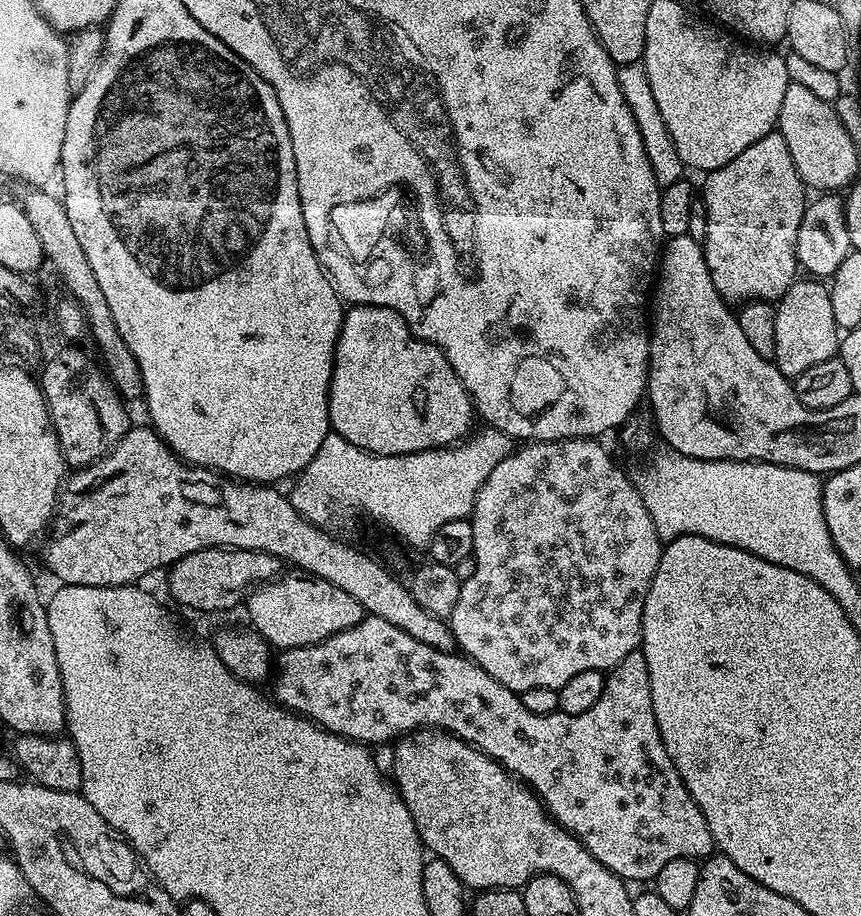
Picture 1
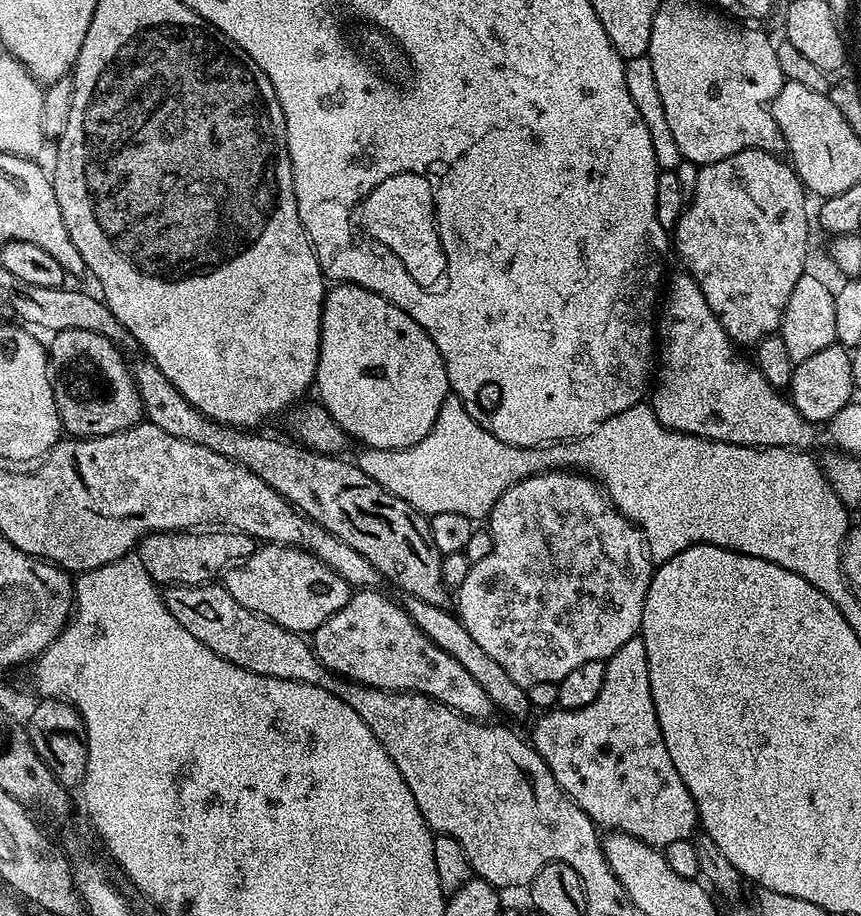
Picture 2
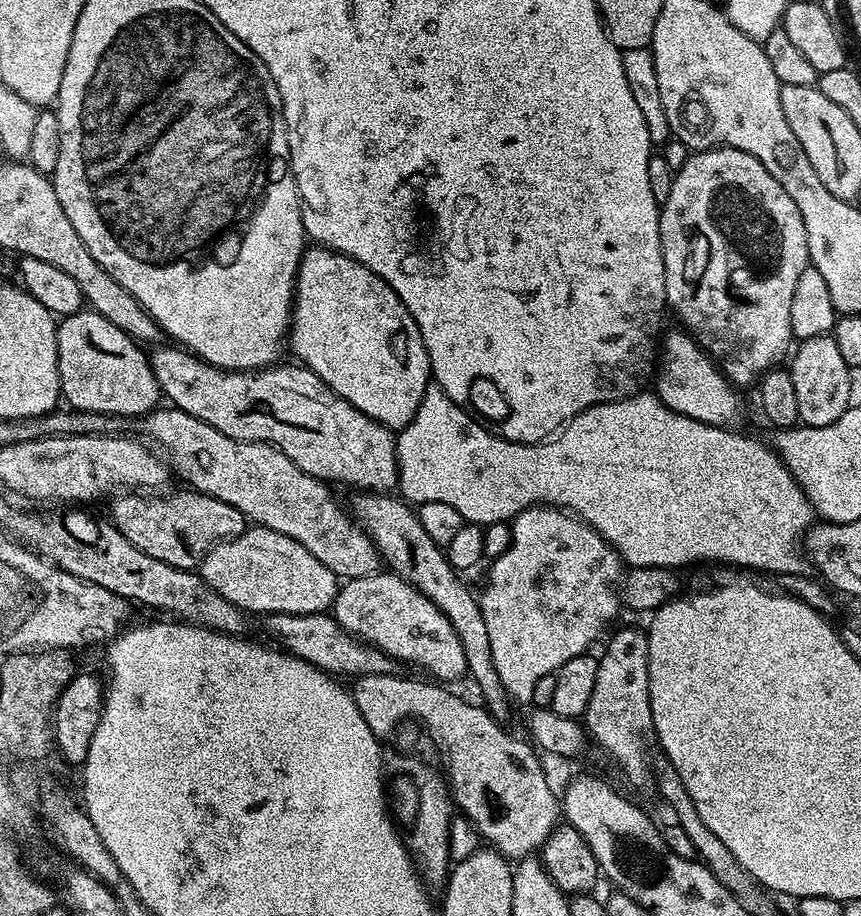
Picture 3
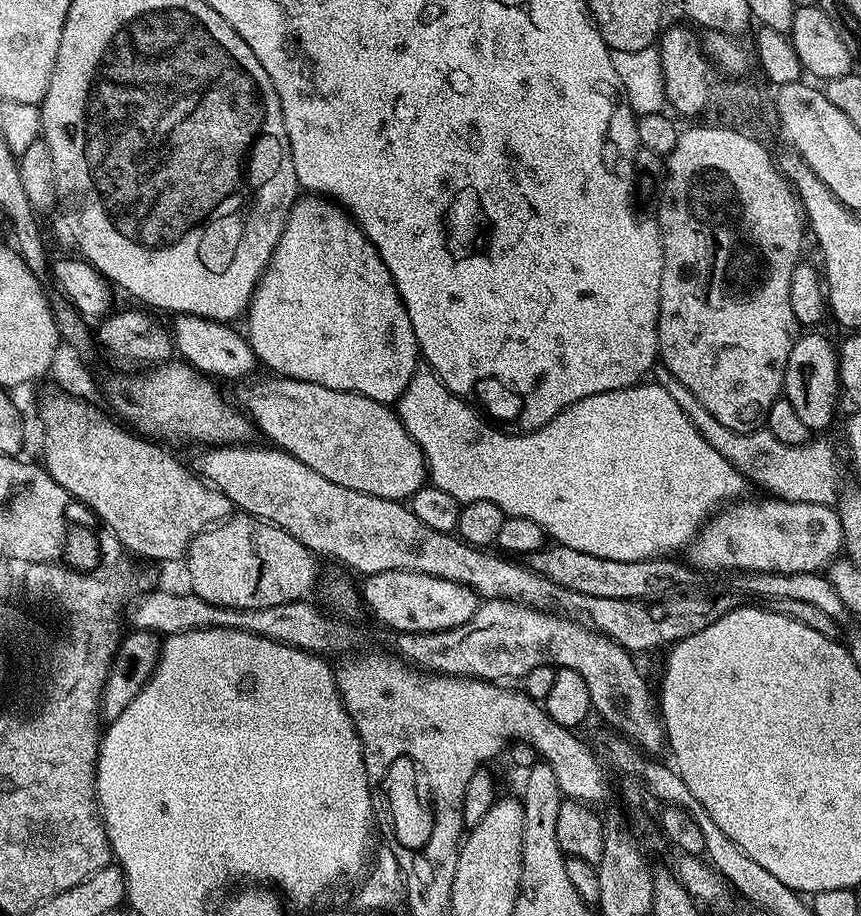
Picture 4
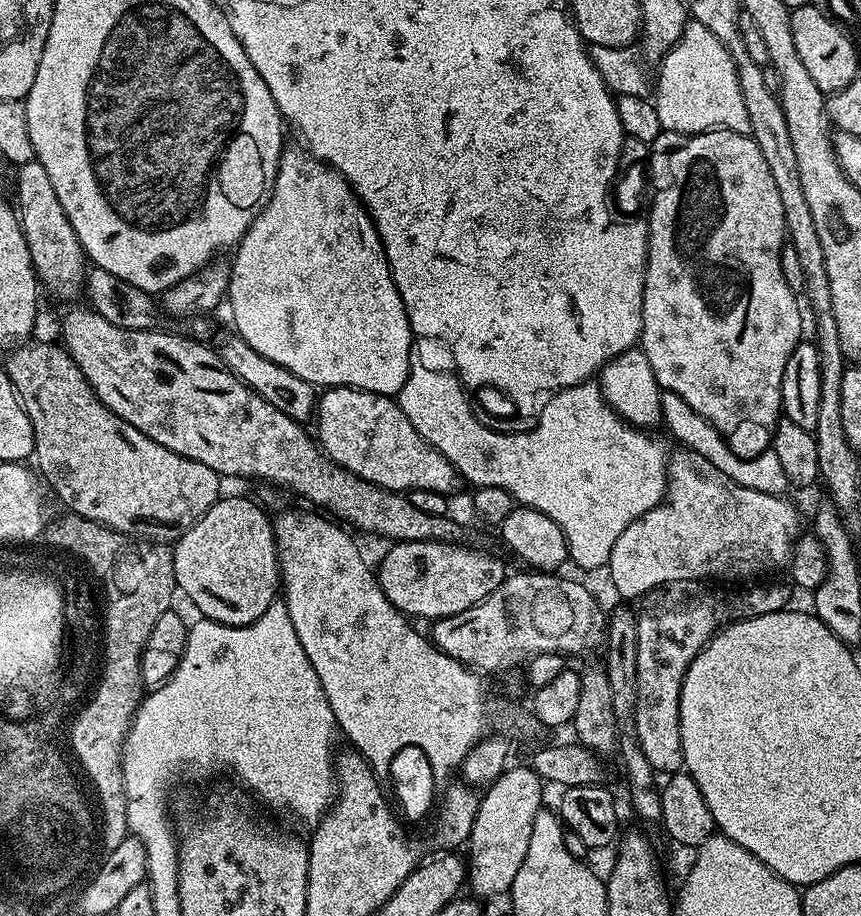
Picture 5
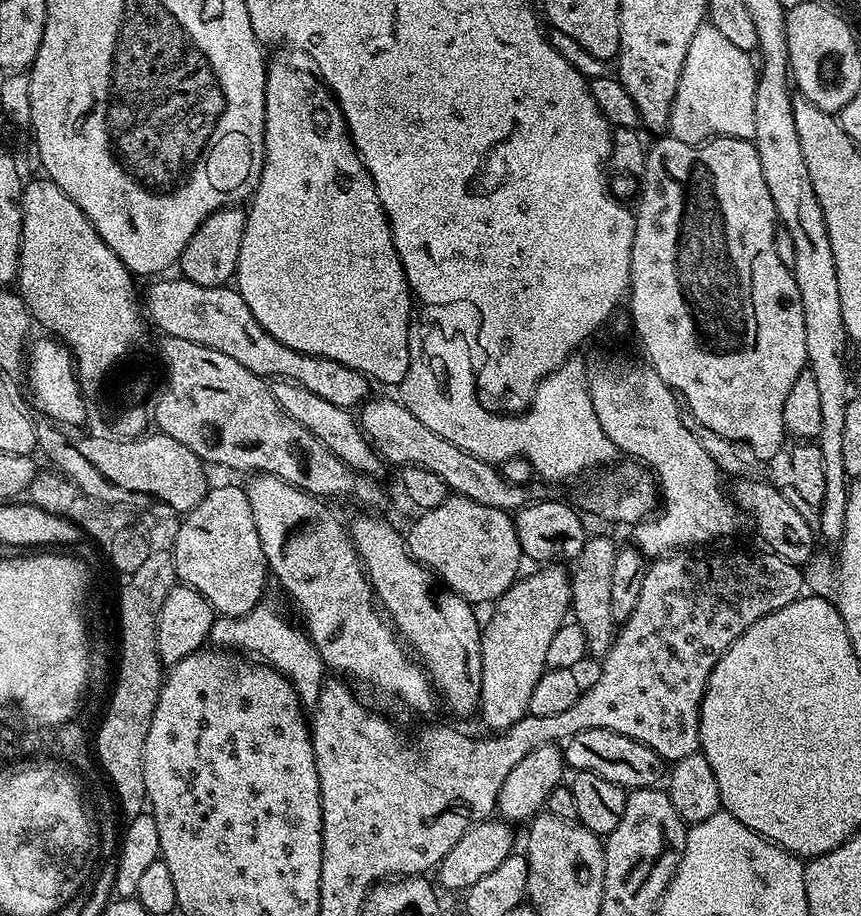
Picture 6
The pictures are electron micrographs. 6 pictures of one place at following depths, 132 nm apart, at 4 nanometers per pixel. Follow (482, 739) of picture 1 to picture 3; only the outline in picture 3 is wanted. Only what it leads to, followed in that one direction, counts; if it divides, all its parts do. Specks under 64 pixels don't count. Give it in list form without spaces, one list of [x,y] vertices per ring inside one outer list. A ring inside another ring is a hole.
[[[381,570],[372,576],[344,580],[336,594],[334,615],[351,636],[374,645],[397,662],[405,660],[425,668],[429,672],[425,673],[437,681],[452,682],[448,680],[467,673],[466,654],[450,618],[410,581],[391,571]],[[643,627],[614,632],[612,641],[604,648],[604,656],[599,657],[594,694],[590,694],[582,723],[591,743],[593,740],[620,767],[630,787],[649,787],[653,775],[648,747],[653,747],[654,733],[648,693],[648,634]]]

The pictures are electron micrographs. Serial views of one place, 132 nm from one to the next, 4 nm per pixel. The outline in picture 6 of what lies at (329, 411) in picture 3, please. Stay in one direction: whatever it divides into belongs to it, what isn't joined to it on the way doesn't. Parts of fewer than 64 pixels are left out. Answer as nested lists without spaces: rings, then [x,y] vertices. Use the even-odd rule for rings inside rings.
[[[399,399],[374,400],[359,409],[358,423],[364,437],[372,443],[372,449],[380,455],[385,465],[422,466],[438,474],[438,478],[446,482],[449,493],[465,496],[482,506],[501,508],[506,513],[522,509],[530,503],[529,489],[525,485],[509,483],[500,475],[497,465],[474,458],[466,454],[466,450],[458,450],[458,446],[454,446],[454,442],[446,442],[446,438],[438,438],[438,434],[422,426],[422,422],[418,422],[418,418],[414,418],[414,414],[410,414],[410,410]]]

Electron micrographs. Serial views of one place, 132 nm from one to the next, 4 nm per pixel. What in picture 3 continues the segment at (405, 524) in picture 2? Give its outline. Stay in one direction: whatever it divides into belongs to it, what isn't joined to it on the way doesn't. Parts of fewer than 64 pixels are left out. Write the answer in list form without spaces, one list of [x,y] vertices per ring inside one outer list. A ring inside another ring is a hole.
[[[356,490],[351,495],[351,515],[376,543],[381,561],[394,570],[395,575],[410,581],[419,592],[426,594],[438,606],[438,610],[442,610],[442,614],[450,618],[458,634],[458,642],[462,642],[462,650],[466,654],[467,675],[472,676],[473,682],[480,687],[479,699],[483,707],[487,708],[495,720],[507,721],[510,697],[502,686],[502,678],[498,678],[498,670],[494,670],[494,658],[490,654],[490,634],[486,631],[486,618],[482,618],[477,593],[471,592],[460,581],[461,573],[452,568],[445,556],[445,549],[436,544],[434,538],[426,534],[426,530],[422,530],[422,522],[413,505],[396,494]]]

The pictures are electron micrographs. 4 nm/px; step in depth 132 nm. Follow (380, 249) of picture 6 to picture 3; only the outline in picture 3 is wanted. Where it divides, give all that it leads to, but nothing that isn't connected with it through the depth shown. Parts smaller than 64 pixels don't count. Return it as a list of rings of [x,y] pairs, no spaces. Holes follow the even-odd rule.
[[[312,246],[304,253],[296,275],[296,294],[292,302],[292,322],[286,337],[292,352],[332,392],[337,392],[350,406],[362,410],[382,426],[399,430],[418,414],[418,406],[433,379],[432,367],[422,334],[402,298],[374,270],[332,248]]]

